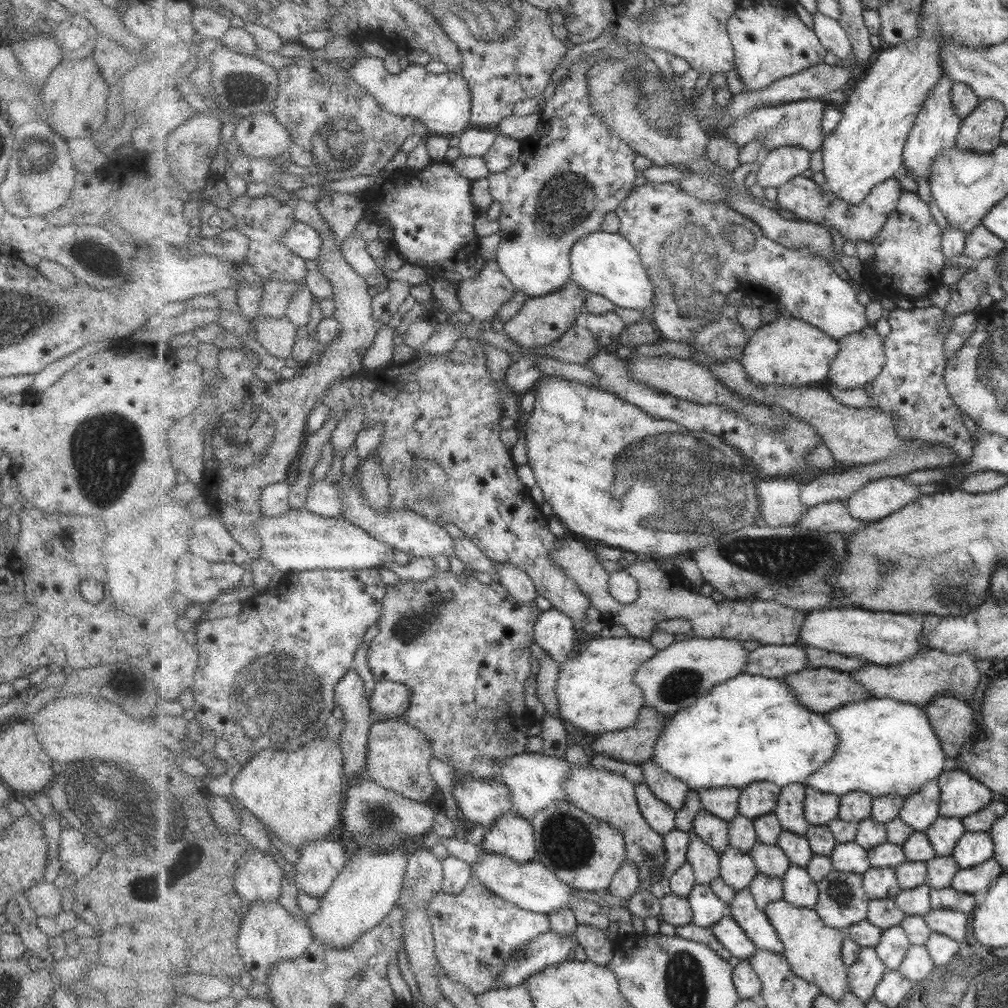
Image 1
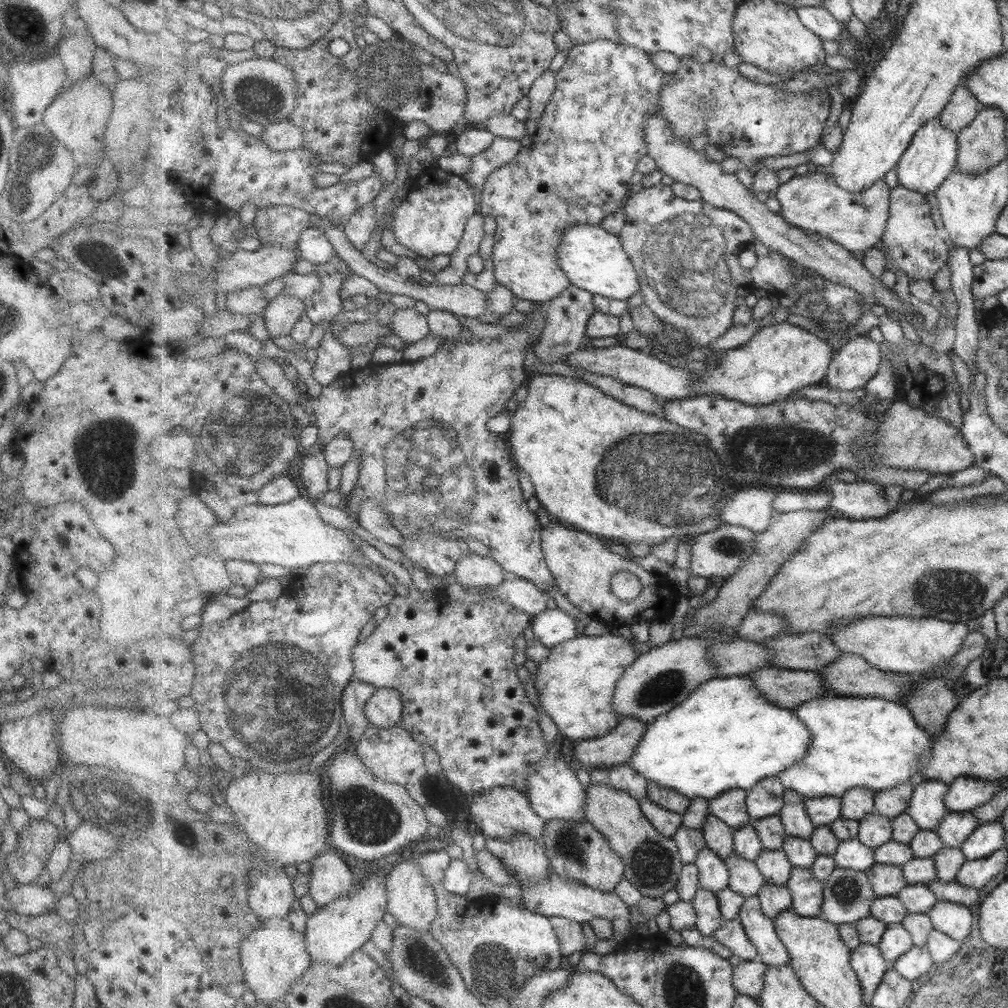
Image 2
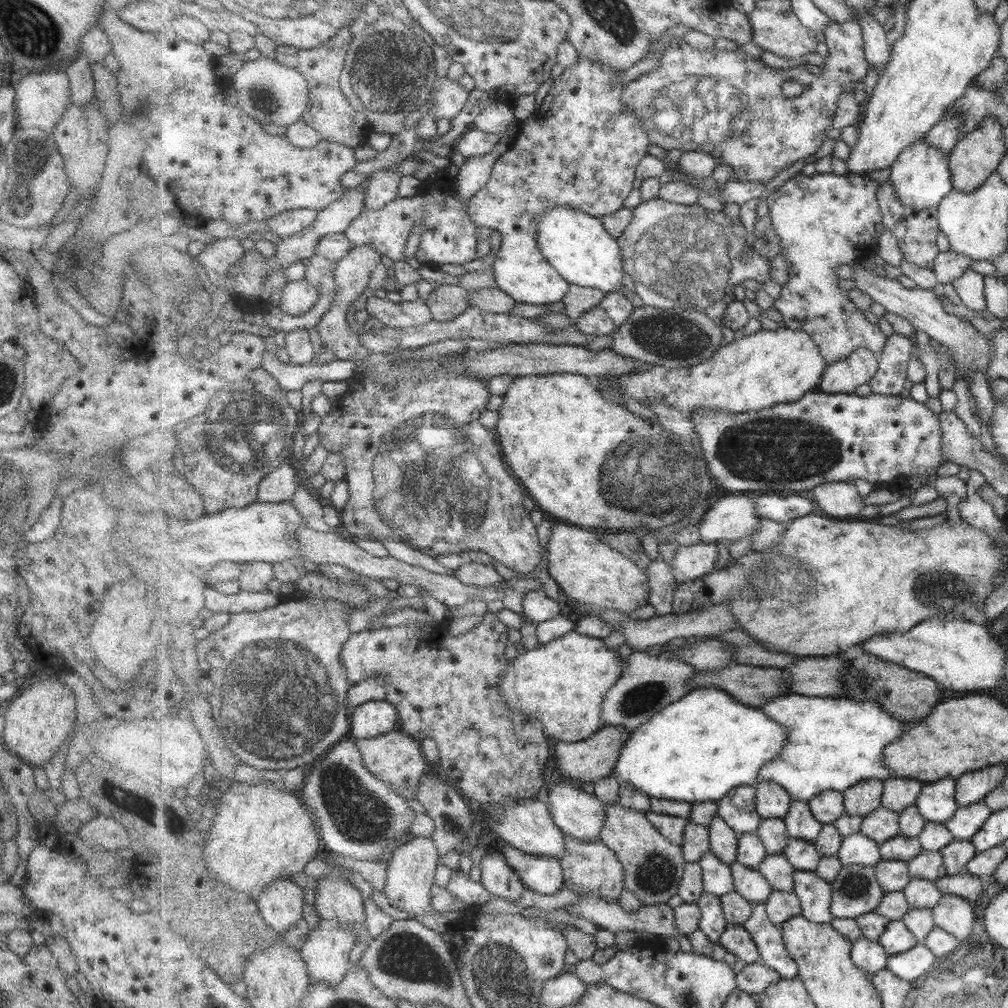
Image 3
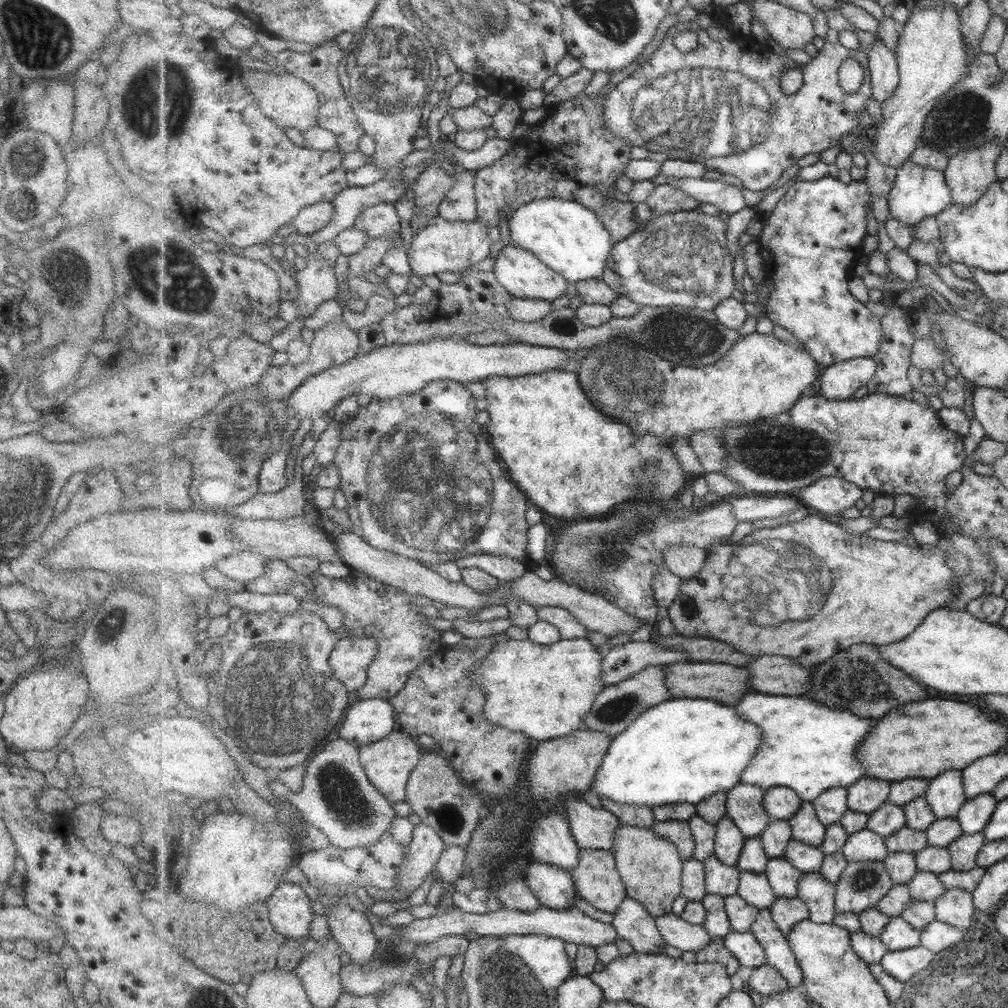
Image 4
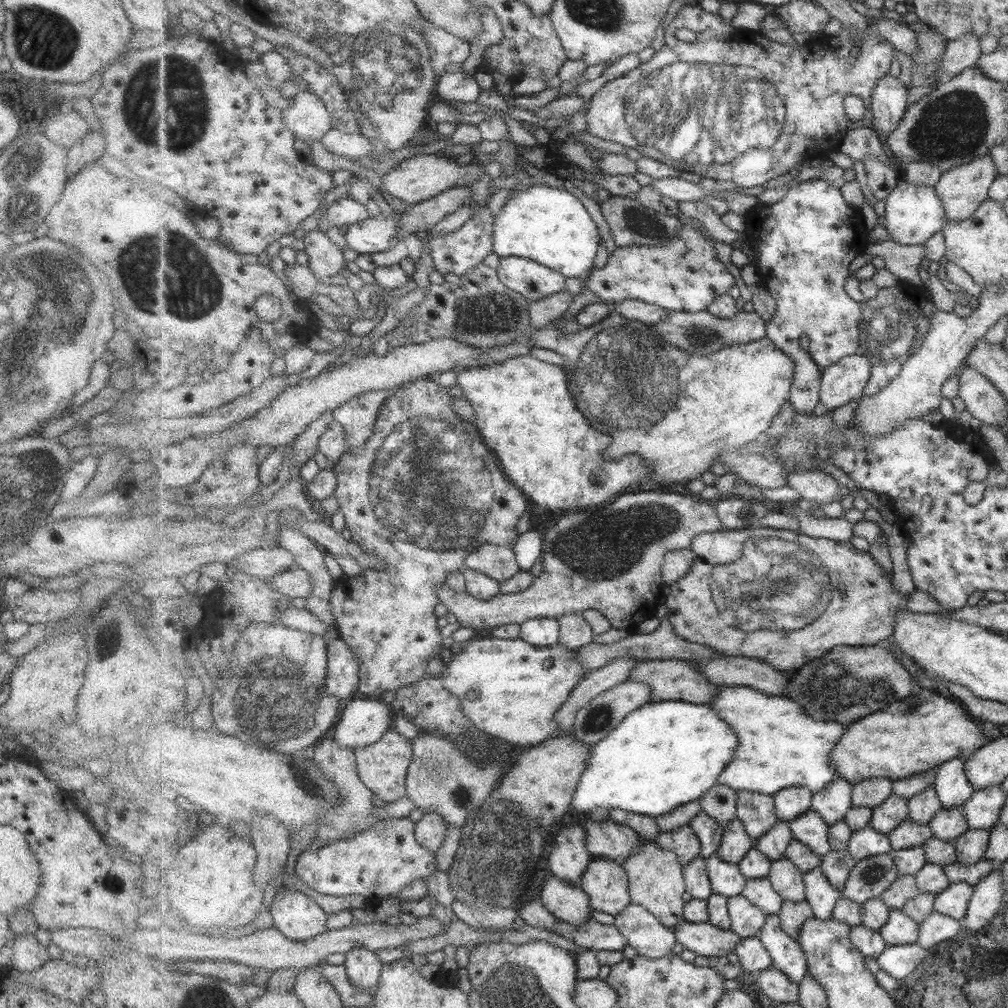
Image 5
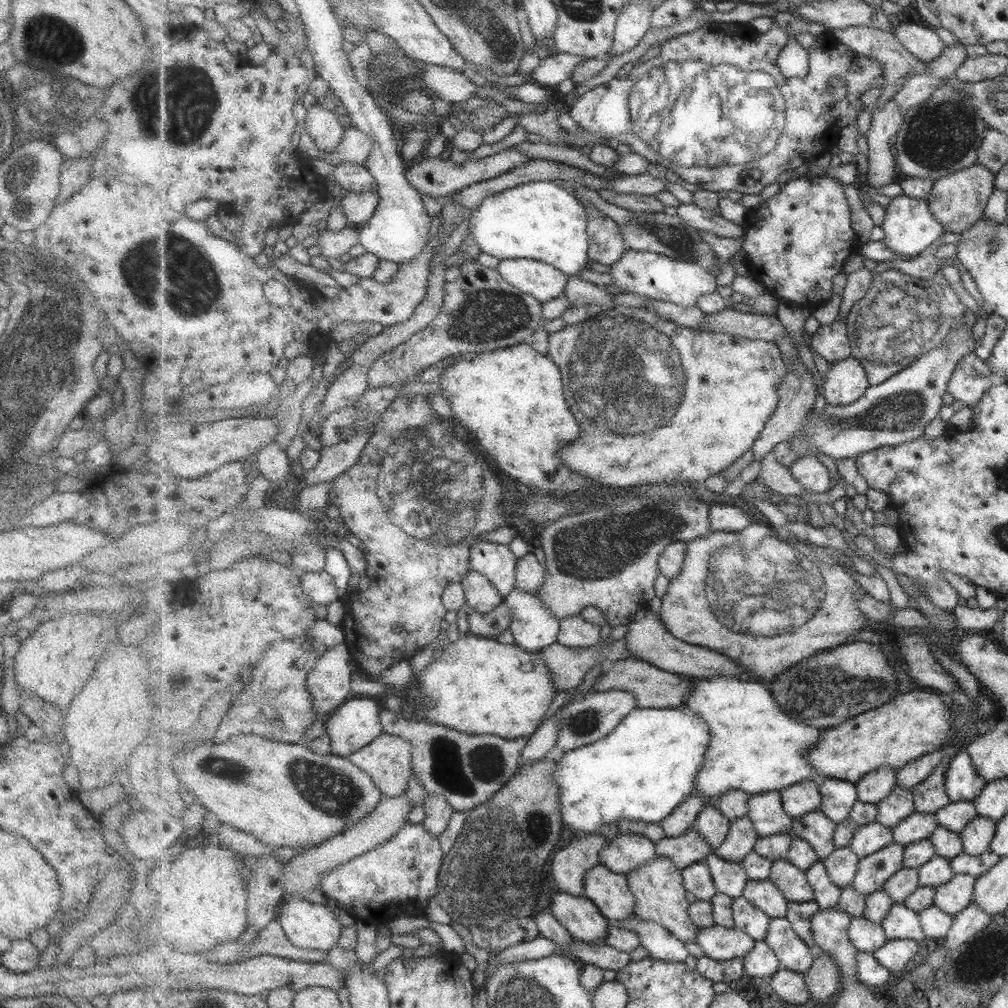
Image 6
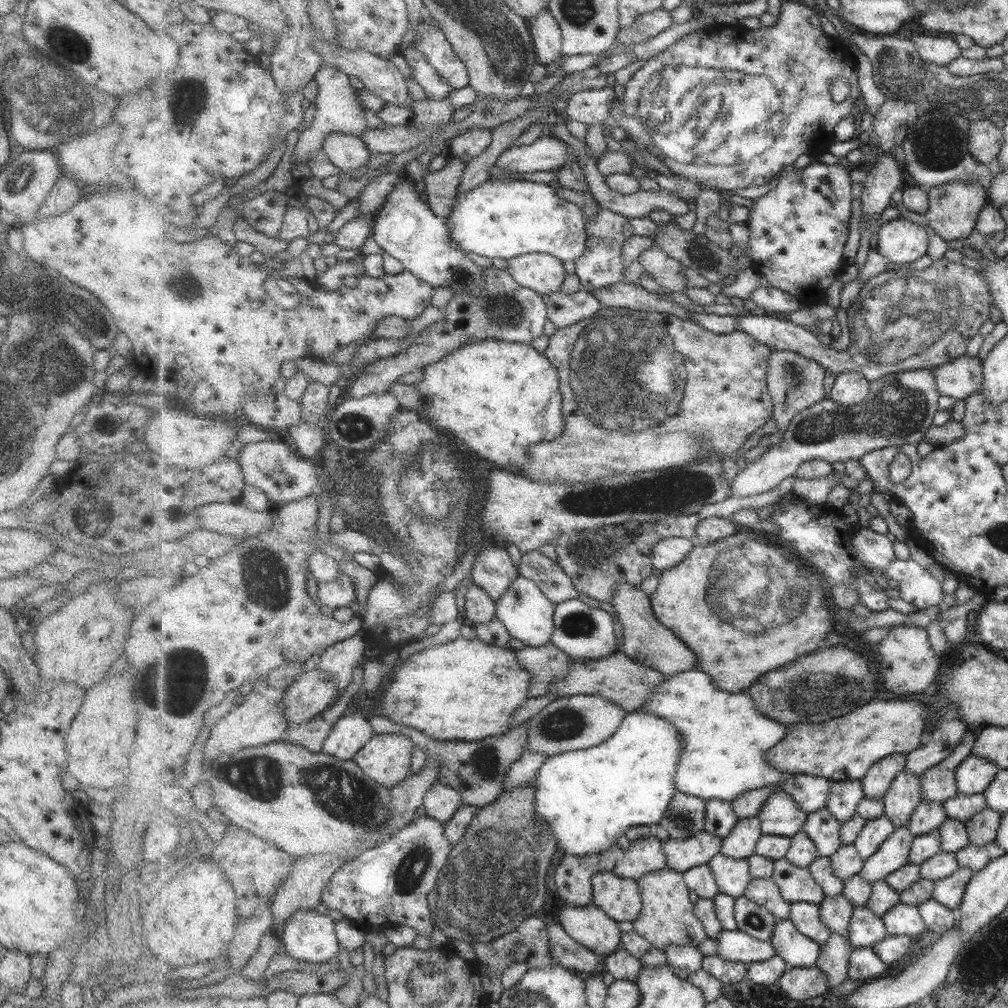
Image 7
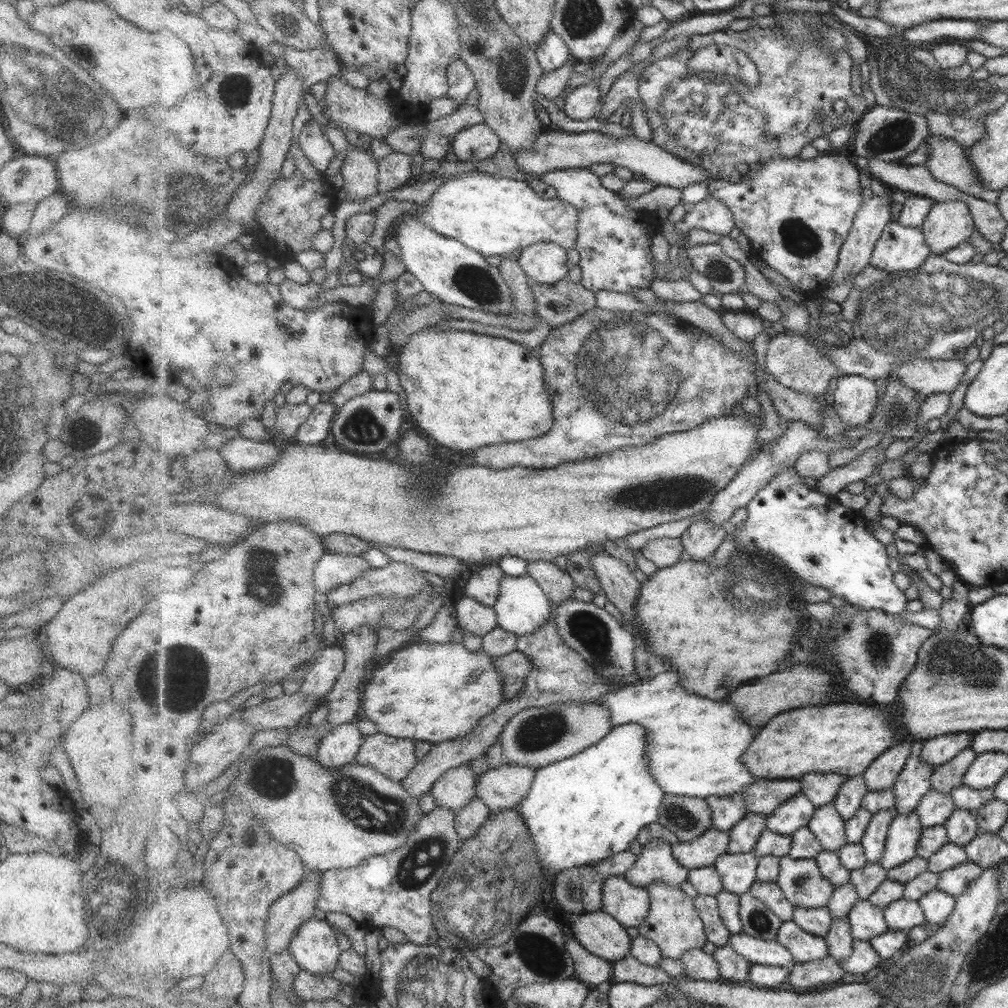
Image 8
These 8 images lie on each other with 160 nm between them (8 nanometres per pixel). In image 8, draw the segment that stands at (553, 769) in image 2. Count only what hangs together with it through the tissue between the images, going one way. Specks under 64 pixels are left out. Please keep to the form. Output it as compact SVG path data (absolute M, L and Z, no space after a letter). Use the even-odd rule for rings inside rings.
M651 840L641 847L636 863L623 875L628 881L647 888L655 881L677 886L688 880L690 870L676 859L669 841Z

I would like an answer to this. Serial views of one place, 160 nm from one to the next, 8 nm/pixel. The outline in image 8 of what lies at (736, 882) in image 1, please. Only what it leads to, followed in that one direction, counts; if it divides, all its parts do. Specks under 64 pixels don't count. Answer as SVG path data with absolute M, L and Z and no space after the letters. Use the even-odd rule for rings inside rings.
M757 881L750 893L764 902L783 922L793 920L797 906L785 896L776 882Z

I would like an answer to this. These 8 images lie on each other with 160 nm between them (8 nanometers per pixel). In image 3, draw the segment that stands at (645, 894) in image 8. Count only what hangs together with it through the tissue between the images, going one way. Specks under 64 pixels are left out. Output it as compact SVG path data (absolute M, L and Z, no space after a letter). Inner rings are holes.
M566 836L565 850L560 854L565 887L576 895L595 893L610 901L619 900L626 889L624 864L616 852L600 838L585 842L572 836Z

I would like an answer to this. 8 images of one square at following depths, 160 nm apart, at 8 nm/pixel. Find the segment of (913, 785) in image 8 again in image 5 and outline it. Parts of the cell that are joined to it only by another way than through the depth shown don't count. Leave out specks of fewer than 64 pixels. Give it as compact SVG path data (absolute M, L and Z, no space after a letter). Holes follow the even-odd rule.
M893 794L883 805L874 810L871 826L877 829L877 832L890 835L906 820L910 820L909 800Z

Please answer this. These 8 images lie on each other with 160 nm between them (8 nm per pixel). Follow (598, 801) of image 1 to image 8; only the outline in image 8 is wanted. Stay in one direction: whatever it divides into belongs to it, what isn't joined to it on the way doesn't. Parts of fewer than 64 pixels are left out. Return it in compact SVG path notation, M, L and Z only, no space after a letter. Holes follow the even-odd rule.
M655 881L646 888L649 896L652 897L652 907L650 908L647 920L637 928L639 936L653 940L663 952L664 958L682 960L683 954L698 948L702 950L703 944L708 941L704 920L694 899L689 898L679 885L670 885L665 881Z

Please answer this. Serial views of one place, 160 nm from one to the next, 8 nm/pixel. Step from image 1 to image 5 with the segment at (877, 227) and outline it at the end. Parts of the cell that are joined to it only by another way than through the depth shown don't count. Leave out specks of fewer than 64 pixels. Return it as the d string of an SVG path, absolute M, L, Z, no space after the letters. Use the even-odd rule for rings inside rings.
M814 178L813 180L808 180L807 182L802 182L796 184L789 188L787 194L779 202L771 206L765 206L765 208L759 208L759 210L753 210L745 216L746 218L746 230L744 232L744 237L751 242L753 250L756 252L756 265L758 268L759 278L761 282L766 286L770 296L776 302L776 311L772 319L768 322L767 326L767 337L773 341L786 355L789 355L794 362L797 362L797 348L799 348L799 340L803 334L807 335L810 340L809 353L813 357L813 360L824 369L837 364L842 358L846 356L851 356L858 354L861 348L861 336L862 332L860 330L861 324L864 320L864 306L862 303L855 302L847 292L845 292L845 284L847 284L847 278L849 278L849 272L851 272L851 262L860 256L866 249L871 246L867 239L870 232L862 226L863 219L860 215L860 211L857 208L848 204L845 200L842 189L831 186L827 180L821 180Z

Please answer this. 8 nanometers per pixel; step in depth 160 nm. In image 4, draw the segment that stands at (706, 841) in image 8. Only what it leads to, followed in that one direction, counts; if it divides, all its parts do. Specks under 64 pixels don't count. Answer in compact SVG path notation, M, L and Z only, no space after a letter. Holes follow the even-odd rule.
M655 821L652 829L665 840L676 844L680 855L686 861L693 859L696 842L689 821Z

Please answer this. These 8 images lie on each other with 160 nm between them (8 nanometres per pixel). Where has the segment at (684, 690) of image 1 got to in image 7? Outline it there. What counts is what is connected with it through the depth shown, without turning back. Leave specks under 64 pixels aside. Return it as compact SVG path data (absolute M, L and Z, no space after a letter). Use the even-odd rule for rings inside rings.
M575 695L557 699L529 719L529 745L525 751L535 751L550 756L564 752L597 747L616 735L628 713L603 696Z

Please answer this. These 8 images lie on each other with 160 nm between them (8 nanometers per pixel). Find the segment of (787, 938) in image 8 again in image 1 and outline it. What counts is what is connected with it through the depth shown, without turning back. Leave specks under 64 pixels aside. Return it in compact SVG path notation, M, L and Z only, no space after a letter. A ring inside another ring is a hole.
M750 889L737 891L735 898L728 907L734 919L742 926L748 937L763 950L784 954L785 945L780 939L777 929L765 911L762 911L756 903Z

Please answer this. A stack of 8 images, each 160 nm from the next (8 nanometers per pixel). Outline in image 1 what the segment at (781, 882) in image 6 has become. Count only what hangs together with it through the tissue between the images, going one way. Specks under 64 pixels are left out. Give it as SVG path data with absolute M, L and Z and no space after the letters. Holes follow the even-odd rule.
M757 841L749 852L756 862L758 872L772 877L785 876L792 866L792 861L783 848Z

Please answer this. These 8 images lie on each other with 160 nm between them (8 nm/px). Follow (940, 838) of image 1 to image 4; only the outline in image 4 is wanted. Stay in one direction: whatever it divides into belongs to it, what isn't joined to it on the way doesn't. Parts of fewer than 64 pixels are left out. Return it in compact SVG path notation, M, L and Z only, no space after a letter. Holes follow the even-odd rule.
M990 794L969 799L961 808L956 819L961 823L962 834L982 832L996 811L997 800Z

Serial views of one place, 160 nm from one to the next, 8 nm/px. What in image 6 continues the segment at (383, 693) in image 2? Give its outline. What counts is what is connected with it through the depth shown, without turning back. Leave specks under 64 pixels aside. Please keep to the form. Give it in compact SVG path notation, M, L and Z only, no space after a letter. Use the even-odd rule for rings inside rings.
M369 697L345 702L325 721L334 754L349 757L383 735L381 714L381 706Z

